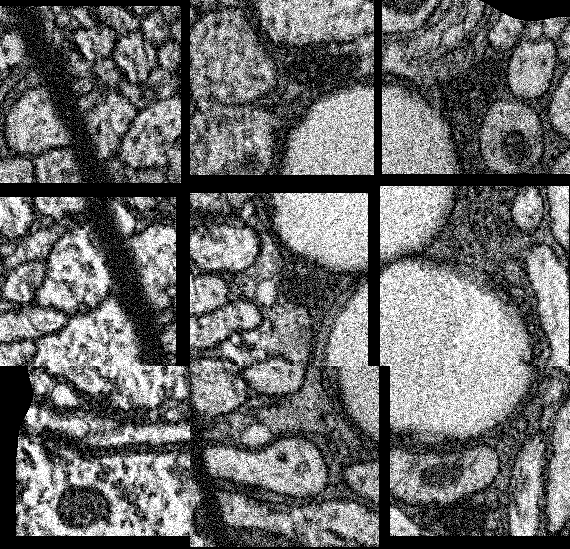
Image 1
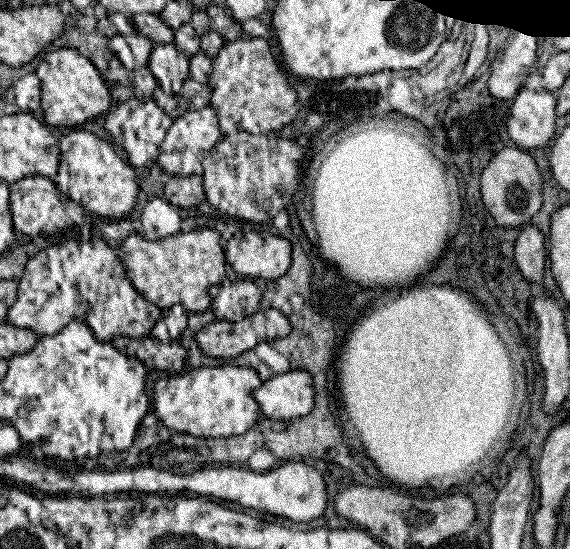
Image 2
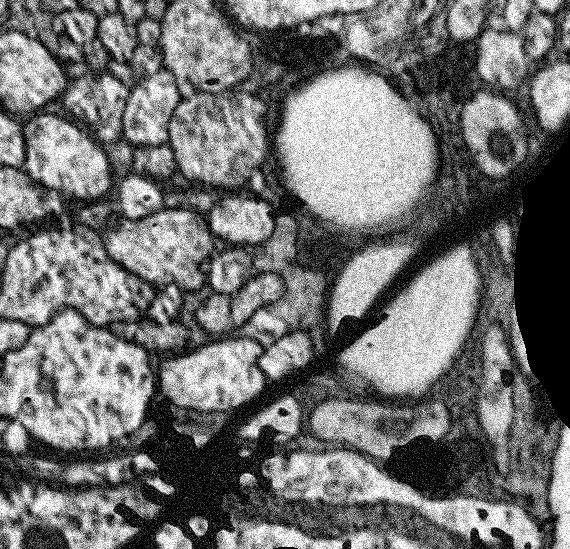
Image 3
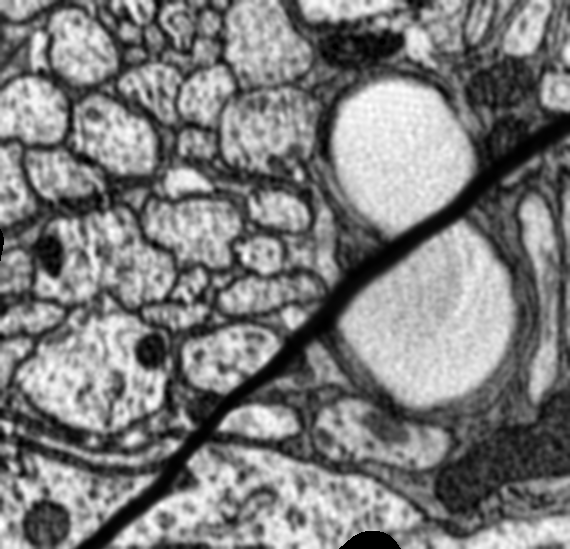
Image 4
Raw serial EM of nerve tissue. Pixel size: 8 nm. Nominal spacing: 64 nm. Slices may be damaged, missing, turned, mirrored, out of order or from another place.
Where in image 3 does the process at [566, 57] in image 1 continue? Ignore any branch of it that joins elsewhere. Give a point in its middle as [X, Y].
[538, 36]

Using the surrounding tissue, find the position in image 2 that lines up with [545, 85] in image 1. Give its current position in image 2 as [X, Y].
[545, 131]

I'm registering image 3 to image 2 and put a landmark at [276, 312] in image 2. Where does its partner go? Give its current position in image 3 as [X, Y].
[268, 277]

